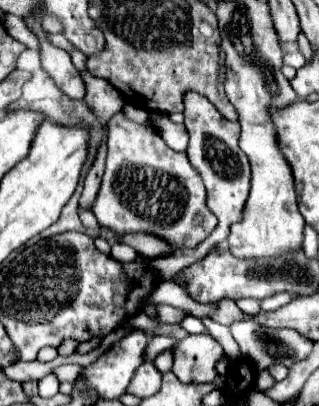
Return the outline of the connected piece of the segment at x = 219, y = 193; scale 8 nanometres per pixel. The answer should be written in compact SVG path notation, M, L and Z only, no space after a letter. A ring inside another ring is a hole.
M186 92L184 94L184 126L186 126L188 136L190 136L186 154L188 154L192 166L198 168L198 172L202 174L202 180L204 180L204 186L208 192L208 208L218 218L218 226L196 248L192 248L188 252L178 250L174 256L152 260L150 266L157 271L161 281L172 280L180 268L194 262L196 258L202 258L204 252L210 250L212 246L226 242L228 232L230 232L230 224L240 220L244 202L246 202L248 192L250 192L250 162L248 162L248 156L238 146L240 124L226 120L206 96L200 96L196 92Z

